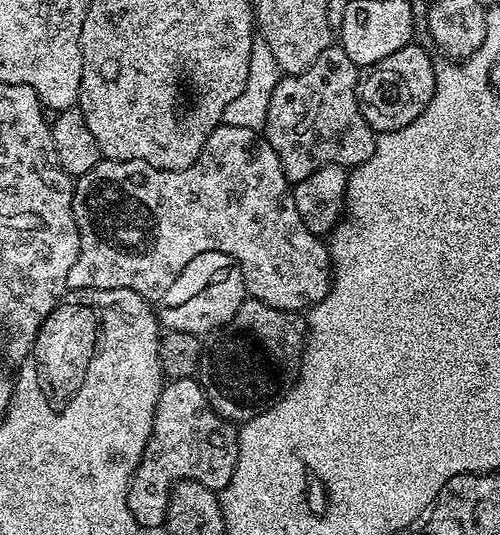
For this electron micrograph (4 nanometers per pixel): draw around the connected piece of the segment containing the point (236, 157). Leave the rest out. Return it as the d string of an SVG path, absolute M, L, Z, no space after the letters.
M217 127L196 161L182 171L164 171L143 161L102 158L95 169L76 176L73 212L81 238L81 252L67 273L68 290L73 293L131 289L156 301L171 289L171 281L183 273L187 261L208 251L232 257L241 266L246 292L275 309L304 312L323 301L331 286L328 246L303 225L275 149L259 141L252 127Z

